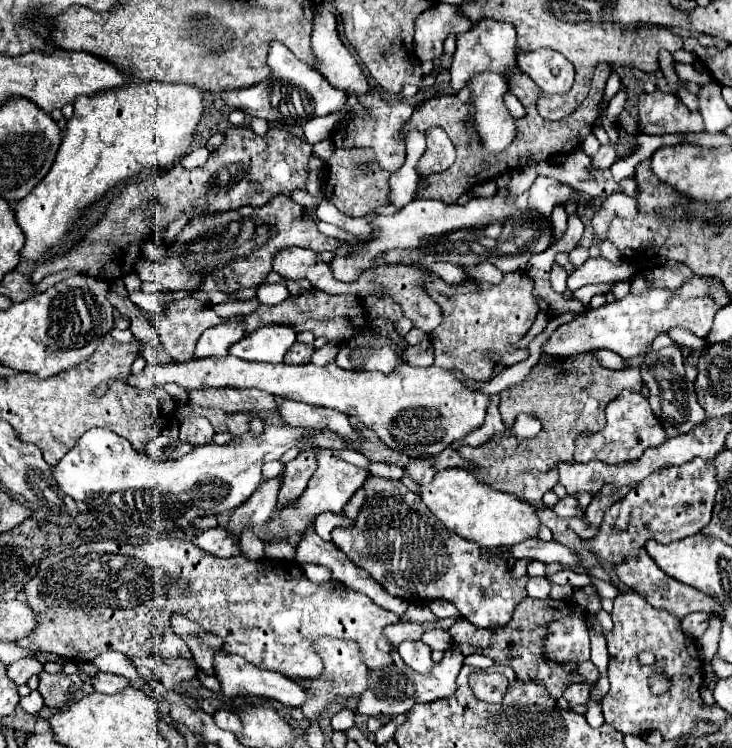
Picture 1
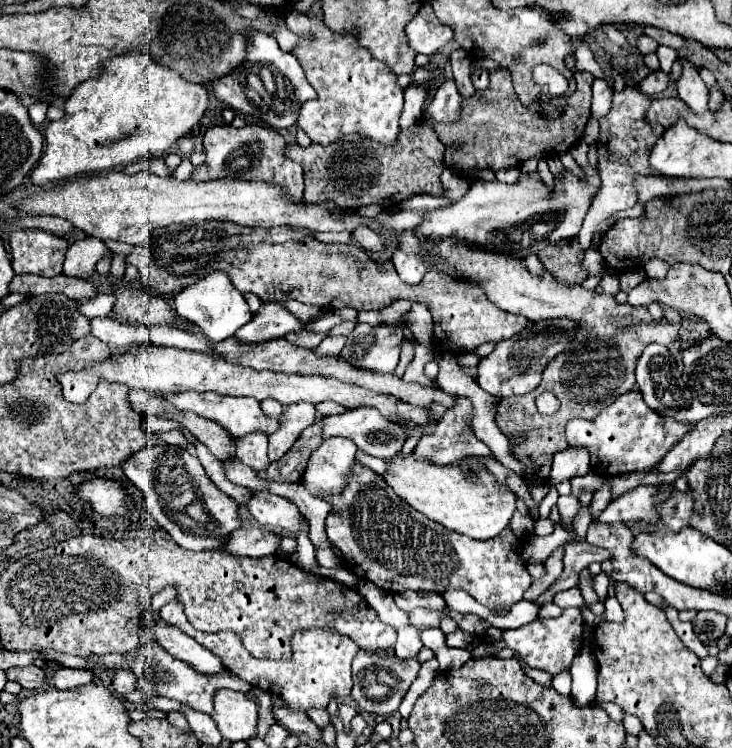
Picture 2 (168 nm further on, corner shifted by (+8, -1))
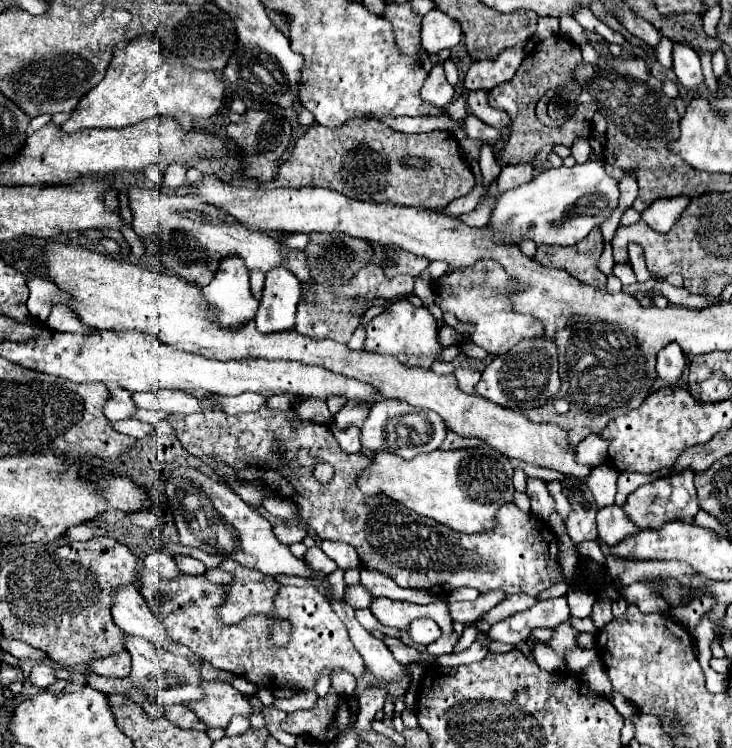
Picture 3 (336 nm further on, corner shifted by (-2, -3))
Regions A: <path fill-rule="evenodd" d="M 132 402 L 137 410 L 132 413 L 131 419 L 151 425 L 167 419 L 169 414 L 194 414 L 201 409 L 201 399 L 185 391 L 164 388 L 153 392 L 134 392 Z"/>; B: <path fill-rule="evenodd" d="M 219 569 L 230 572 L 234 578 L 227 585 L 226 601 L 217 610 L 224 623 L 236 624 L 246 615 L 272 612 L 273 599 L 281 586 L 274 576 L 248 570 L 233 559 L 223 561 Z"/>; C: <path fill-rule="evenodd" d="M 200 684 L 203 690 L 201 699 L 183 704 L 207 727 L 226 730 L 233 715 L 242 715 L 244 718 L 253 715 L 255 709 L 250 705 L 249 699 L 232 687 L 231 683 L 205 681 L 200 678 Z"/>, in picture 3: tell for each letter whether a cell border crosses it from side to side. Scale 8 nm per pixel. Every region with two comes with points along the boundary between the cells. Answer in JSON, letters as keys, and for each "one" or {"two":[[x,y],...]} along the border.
{"A":{"two":[[137,409],[158,409],[168,414]]},"B":"one","C":"one"}

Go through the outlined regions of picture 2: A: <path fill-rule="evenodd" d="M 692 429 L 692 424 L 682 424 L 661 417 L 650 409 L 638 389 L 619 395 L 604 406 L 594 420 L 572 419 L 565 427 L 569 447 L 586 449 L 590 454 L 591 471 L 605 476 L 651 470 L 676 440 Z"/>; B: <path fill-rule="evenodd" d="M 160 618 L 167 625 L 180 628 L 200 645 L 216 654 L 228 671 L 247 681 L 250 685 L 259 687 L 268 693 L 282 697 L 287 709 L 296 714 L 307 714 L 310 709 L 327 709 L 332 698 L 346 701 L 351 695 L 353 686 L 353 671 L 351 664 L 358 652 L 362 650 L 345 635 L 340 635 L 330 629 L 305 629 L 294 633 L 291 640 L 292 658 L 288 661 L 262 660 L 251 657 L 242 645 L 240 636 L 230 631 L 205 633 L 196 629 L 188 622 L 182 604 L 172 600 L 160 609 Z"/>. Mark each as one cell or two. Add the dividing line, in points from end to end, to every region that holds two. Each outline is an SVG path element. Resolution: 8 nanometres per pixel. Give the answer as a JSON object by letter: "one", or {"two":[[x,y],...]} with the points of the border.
{"A":"one","B":"one"}

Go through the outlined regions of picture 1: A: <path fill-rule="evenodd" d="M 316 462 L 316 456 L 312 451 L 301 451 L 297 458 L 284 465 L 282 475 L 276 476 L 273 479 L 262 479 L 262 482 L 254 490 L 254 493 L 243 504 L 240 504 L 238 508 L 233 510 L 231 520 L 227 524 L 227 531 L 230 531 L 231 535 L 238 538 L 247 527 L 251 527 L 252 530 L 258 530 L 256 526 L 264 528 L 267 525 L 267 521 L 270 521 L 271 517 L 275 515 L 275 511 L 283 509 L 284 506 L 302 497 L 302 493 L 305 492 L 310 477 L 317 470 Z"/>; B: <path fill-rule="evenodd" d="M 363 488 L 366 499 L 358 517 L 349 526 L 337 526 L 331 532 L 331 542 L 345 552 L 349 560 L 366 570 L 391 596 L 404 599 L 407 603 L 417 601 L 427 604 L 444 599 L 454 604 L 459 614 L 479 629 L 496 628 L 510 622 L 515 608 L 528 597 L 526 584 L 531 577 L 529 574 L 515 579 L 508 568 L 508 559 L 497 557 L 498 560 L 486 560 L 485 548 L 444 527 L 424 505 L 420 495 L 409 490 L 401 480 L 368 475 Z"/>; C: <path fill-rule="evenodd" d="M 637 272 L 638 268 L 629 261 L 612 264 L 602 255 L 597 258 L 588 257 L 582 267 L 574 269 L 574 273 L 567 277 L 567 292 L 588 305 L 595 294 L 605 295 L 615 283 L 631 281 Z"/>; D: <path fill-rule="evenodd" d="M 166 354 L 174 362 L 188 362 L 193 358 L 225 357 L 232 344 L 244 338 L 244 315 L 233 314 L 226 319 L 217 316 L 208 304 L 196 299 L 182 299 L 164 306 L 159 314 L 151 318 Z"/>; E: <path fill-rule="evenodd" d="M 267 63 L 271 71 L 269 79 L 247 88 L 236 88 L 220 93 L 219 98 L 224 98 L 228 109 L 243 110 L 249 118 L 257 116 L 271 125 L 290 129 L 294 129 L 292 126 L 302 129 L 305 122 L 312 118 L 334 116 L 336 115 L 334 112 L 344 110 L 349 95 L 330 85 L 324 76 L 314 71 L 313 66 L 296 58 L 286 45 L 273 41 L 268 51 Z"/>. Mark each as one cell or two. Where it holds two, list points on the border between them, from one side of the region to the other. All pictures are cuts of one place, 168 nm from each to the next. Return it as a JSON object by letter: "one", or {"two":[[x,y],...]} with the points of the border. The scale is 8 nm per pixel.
{"A":{"two":[[282,474],[282,482],[275,504],[276,510]]},"B":"one","C":{"two":[[614,283],[609,281],[586,284],[570,292]]},"D":{"two":[[223,321],[208,327],[199,336],[194,349],[195,357]]},"E":"one"}

